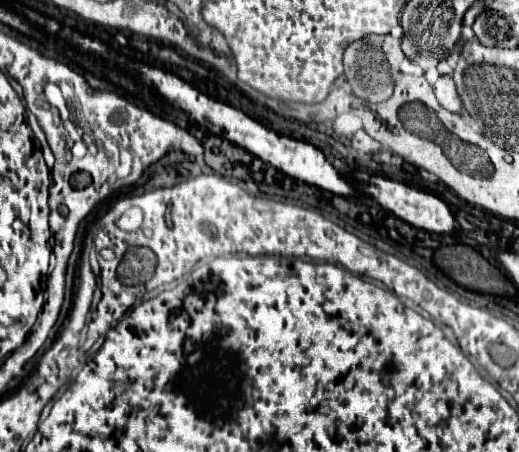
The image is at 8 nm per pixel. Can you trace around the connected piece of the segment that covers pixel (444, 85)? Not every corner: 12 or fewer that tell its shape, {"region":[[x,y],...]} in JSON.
{"region":[[451,75],[435,83],[437,101],[451,113],[463,103]]}

